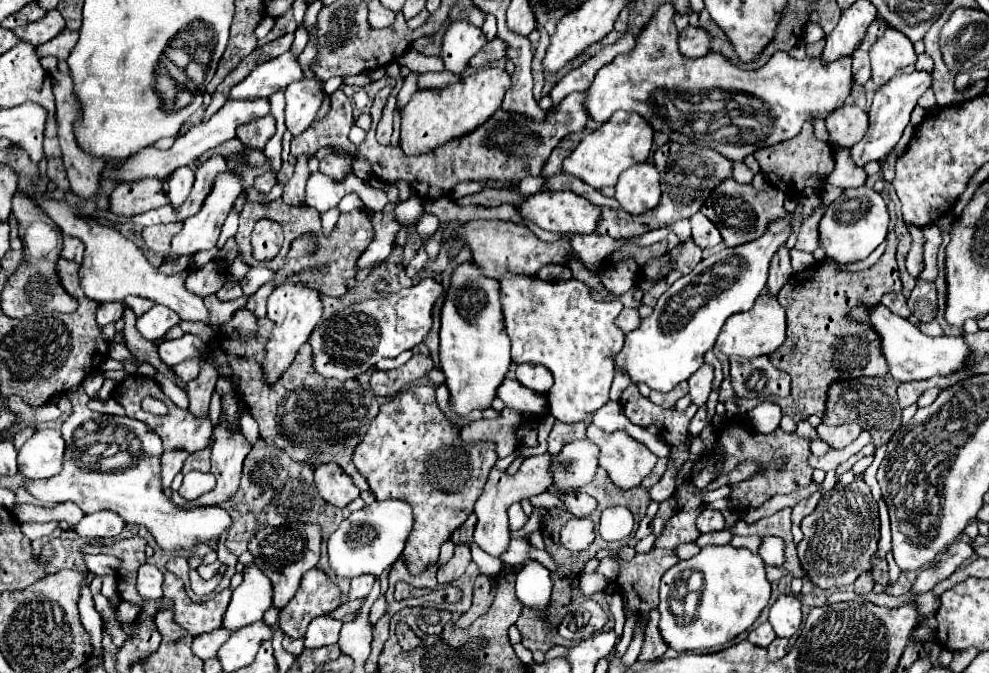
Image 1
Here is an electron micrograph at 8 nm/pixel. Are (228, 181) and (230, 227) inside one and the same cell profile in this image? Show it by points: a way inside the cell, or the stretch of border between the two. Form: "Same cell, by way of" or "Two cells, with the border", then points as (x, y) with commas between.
Two cells, with the border (216, 247), (222, 225), (230, 214), (230, 209), (233, 209), (234, 201), (237, 201), (237, 198), (244, 193)

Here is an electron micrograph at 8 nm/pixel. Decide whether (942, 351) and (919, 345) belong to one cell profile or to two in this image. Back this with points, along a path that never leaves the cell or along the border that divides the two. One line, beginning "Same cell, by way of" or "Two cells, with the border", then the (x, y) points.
Same cell, by way of (931, 349)

